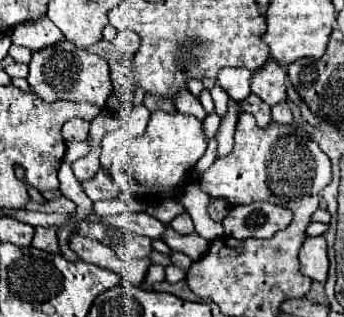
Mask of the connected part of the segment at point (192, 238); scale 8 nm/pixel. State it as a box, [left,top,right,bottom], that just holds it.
[164,226,210,260]

